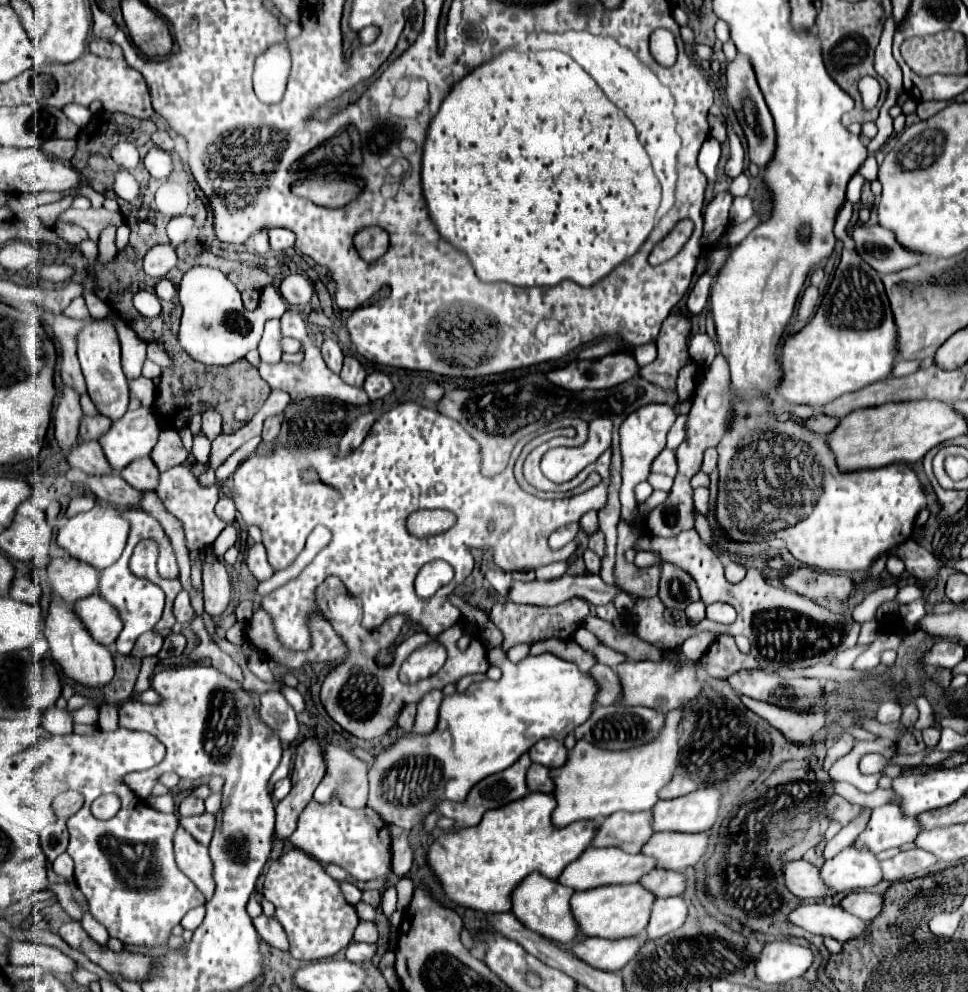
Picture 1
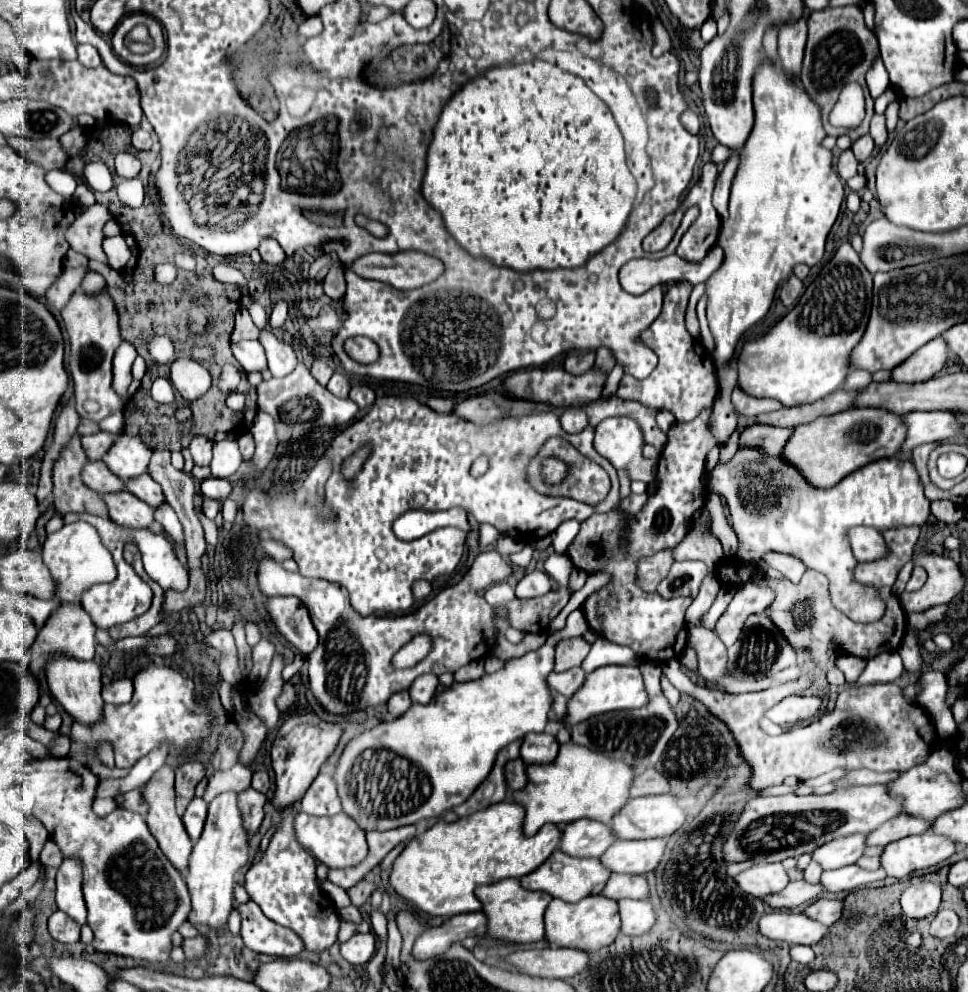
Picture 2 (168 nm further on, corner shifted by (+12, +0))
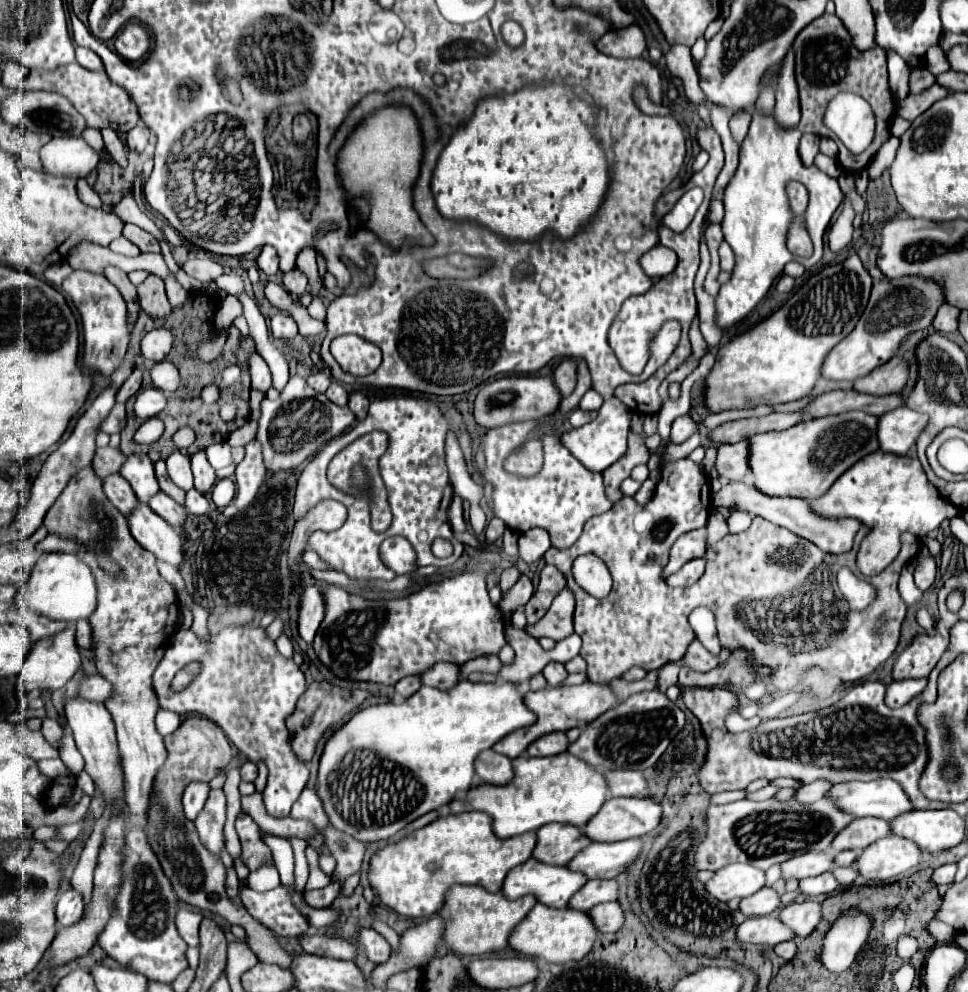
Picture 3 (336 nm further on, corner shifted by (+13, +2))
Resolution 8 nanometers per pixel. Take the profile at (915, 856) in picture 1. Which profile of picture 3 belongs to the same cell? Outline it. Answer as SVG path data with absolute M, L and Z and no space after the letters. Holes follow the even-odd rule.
M821 873L817 877L809 877L809 879L801 879L799 881L799 891L803 895L809 895L809 897L815 897L815 895L829 895L833 893L835 889L839 889L839 883L835 881L833 873Z

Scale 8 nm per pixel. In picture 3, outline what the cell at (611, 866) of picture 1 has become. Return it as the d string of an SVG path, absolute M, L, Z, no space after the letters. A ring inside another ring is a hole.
M527 859L525 865L519 865L519 869L511 871L507 875L507 881L503 881L503 887L501 891L505 893L507 899L519 899L527 893L531 893L537 903L543 903L543 905L551 905L551 907L567 907L571 895L581 889L583 885L587 883L587 879L583 877L583 873L575 873L575 871L569 871L565 865L545 865L545 863L539 863L539 861L533 861L533 859Z

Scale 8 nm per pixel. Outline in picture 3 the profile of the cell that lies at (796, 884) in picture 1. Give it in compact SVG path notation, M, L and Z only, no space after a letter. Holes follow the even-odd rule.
M731 863L723 869L717 869L715 875L705 883L707 893L719 901L729 901L735 897L749 897L765 885L765 871L745 865Z

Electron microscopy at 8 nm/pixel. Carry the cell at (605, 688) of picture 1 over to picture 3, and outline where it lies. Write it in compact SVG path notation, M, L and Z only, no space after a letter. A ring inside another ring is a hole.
M551 661L551 663L545 665L543 675L545 675L545 679L547 679L547 683L549 683L551 687L557 687L557 685L561 685L561 681L567 677L567 671L565 671L565 667L563 667L561 663Z

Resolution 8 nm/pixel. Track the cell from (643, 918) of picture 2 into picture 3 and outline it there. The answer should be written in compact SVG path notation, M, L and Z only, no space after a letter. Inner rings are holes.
M617 901L595 905L595 909L589 909L587 915L591 917L591 921L595 921L595 927L599 929L599 933L615 933L621 929L625 921L625 915Z

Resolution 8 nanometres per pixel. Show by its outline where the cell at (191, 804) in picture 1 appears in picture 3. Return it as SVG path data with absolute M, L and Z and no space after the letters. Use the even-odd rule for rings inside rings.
M187 717L177 731L163 737L165 749L167 749L167 761L163 763L163 769L159 769L159 777L155 777L155 809L151 809L151 817L147 817L147 825L143 827L147 843L151 849L155 849L155 855L159 857L159 863L163 865L163 871L167 873L175 893L179 893L179 899L199 907L203 911L221 915L231 925L241 925L247 931L249 947L255 951L259 961L275 963L279 967L291 965L291 955L279 945L277 935L271 933L261 925L261 921L255 921L243 907L243 903L235 903L225 893L225 865L221 861L215 861L207 849L203 849L199 835L195 831L193 821L187 821L181 805L183 789L191 781L211 781L219 773L227 769L227 765L233 759L233 749L225 733L219 729L219 725L211 723L207 717Z

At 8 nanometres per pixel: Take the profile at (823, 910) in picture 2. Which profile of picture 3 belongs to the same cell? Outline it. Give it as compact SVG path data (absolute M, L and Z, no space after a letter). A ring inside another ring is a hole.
M817 901L791 903L781 909L779 921L785 921L787 927L795 929L797 937L807 937L821 921L821 905Z

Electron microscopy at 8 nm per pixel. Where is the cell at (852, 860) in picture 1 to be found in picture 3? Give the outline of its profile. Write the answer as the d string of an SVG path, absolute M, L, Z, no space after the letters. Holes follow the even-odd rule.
M765 887L759 893L741 899L739 911L745 917L763 917L763 915L773 913L777 907L779 907L779 895L773 889Z

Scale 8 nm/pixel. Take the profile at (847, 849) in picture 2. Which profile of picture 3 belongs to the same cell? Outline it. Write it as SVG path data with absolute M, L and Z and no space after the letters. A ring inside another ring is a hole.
M805 853L781 863L781 879L807 879L821 875L833 867L833 857L827 853Z

